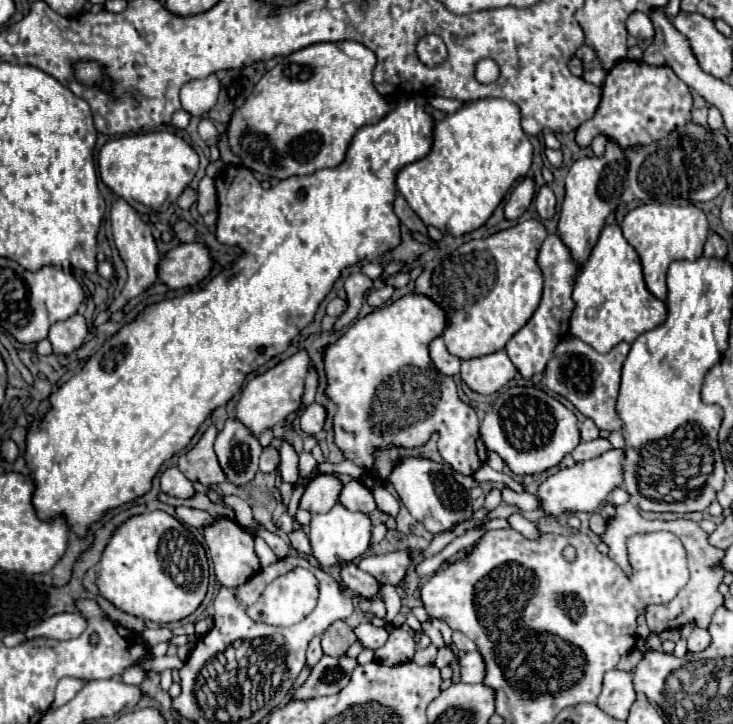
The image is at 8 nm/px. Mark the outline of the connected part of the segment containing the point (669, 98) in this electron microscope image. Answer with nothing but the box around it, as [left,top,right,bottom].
[577,59,691,147]

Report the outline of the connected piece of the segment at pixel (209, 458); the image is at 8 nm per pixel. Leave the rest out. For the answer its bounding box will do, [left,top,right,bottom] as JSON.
[179,425,227,485]

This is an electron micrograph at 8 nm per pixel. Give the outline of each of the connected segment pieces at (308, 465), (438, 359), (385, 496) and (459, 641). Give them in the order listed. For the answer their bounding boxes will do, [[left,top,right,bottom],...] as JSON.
[[299,451,317,477],[429,337,461,375],[373,485,399,517],[453,631,477,651]]

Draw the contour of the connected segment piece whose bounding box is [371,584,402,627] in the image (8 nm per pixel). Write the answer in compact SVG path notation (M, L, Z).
M382 584L380 588L382 594L382 600L387 609L387 615L385 618L374 617L371 622L373 625L382 627L388 623L392 623L393 619L400 613L402 608L402 602L399 595L396 592L396 587L391 584Z

